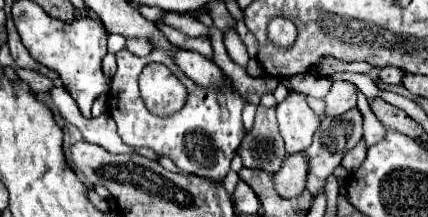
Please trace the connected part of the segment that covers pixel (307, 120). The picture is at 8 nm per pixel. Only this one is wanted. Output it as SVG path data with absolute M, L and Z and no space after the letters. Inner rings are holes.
M290 91L288 97L276 107L280 133L286 141L286 153L298 153L308 149L312 143L314 131L320 125L320 115L316 115L308 103L304 93Z

